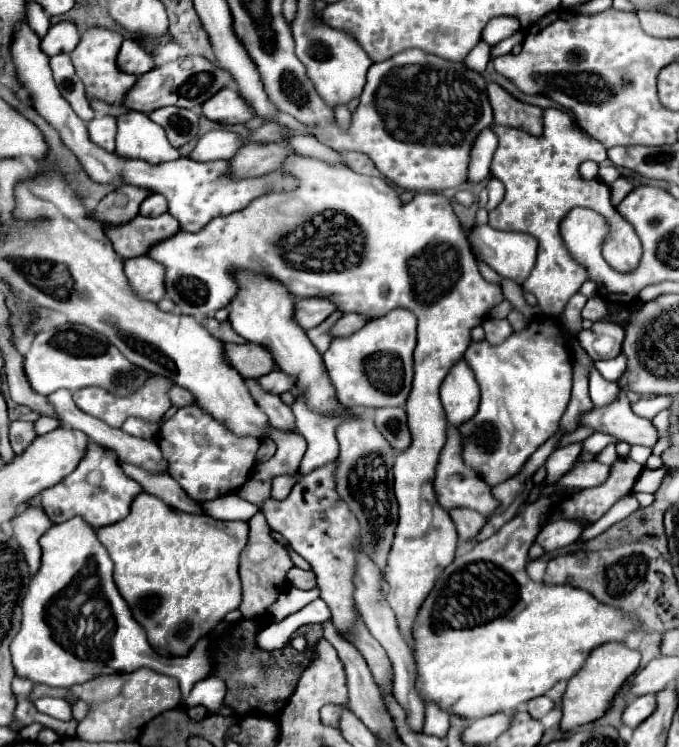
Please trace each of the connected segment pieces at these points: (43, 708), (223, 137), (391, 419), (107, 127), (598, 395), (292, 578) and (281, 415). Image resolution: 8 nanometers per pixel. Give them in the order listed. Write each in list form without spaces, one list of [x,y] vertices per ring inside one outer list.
[[[43,697],[43,699],[37,699],[34,705],[38,711],[49,715],[49,717],[55,717],[59,721],[69,721],[73,719],[71,715],[71,705],[63,699],[55,699],[55,697]]]
[[[209,131],[207,135],[199,137],[191,159],[195,161],[215,161],[215,159],[229,159],[241,147],[239,135],[231,131]]]
[[[383,407],[375,411],[375,425],[393,449],[405,451],[411,445],[411,433],[407,427],[407,413],[403,407]]]
[[[111,115],[95,117],[87,123],[87,129],[89,129],[89,137],[93,143],[103,147],[105,151],[115,151],[115,133],[117,133],[115,117]]]
[[[593,369],[591,377],[589,377],[589,391],[591,391],[593,405],[603,407],[617,397],[617,383],[607,381],[597,369]]]
[[[293,567],[287,575],[287,583],[299,589],[313,589],[315,587],[315,575],[313,571],[303,571],[299,567]]]
[[[247,379],[247,385],[249,385],[249,391],[251,391],[251,397],[255,399],[255,403],[261,407],[263,413],[267,413],[269,417],[269,423],[281,431],[297,431],[295,425],[293,425],[293,411],[289,405],[285,405],[279,395],[273,395],[273,393],[267,393],[263,391],[255,379]]]

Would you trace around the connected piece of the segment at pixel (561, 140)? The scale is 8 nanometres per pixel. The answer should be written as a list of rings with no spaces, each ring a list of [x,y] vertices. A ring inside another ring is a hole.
[[[545,109],[543,123],[543,133],[538,137],[493,125],[499,147],[493,155],[491,175],[503,181],[505,199],[489,211],[489,225],[499,231],[517,231],[519,225],[521,233],[529,233],[539,241],[537,263],[529,279],[523,283],[523,289],[537,297],[543,315],[559,317],[569,297],[575,295],[587,279],[585,269],[569,257],[559,235],[559,223],[573,207],[593,209],[607,219],[609,233],[605,237],[603,253],[613,269],[633,271],[641,259],[641,241],[633,227],[617,213],[617,209],[613,209],[609,187],[601,181],[583,181],[579,177],[579,165],[587,159],[605,161],[607,149],[599,141],[593,141],[593,137],[577,127],[577,123],[561,109]]]

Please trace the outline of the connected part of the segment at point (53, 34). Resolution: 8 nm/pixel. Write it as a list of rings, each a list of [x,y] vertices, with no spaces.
[[[61,21],[57,25],[53,25],[47,35],[41,39],[41,51],[47,57],[53,57],[57,53],[71,53],[75,49],[75,45],[79,43],[81,35],[77,31],[77,27],[71,21]]]

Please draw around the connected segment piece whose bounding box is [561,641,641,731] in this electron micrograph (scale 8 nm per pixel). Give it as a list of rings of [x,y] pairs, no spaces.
[[[609,641],[609,643],[593,649],[589,653],[585,665],[581,667],[581,671],[577,671],[577,675],[573,675],[567,683],[567,689],[565,689],[565,695],[563,695],[561,729],[569,731],[569,729],[585,725],[593,719],[599,719],[607,711],[607,707],[609,707],[613,695],[617,693],[617,689],[625,683],[625,679],[629,675],[633,675],[637,671],[639,661],[641,661],[639,651],[633,651],[633,649],[629,649],[629,647],[625,647],[623,643],[617,643],[617,641]]]

